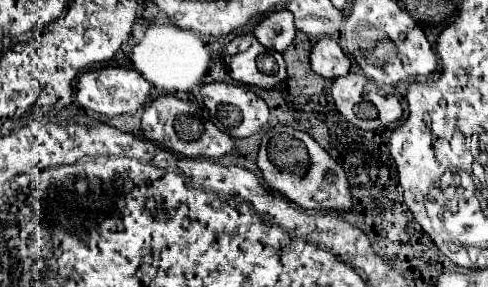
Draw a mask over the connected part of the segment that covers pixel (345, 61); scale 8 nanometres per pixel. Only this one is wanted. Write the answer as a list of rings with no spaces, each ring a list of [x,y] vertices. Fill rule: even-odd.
[[[321,38],[311,50],[311,68],[315,74],[319,74],[327,80],[333,80],[333,78],[349,74],[351,60],[341,50],[337,40]]]

